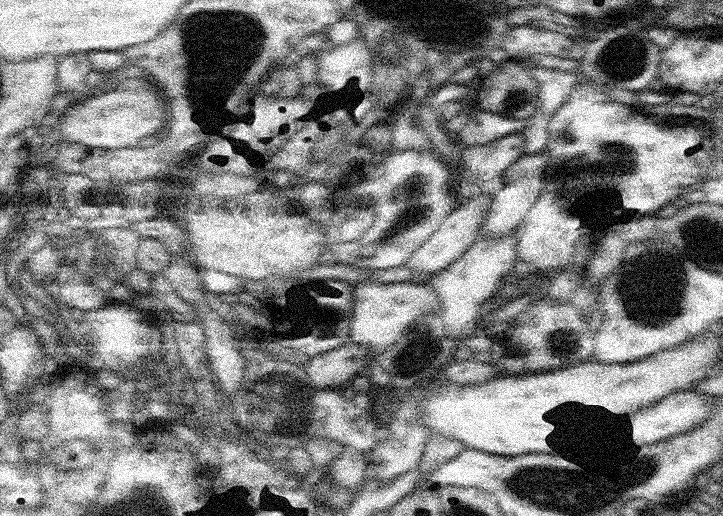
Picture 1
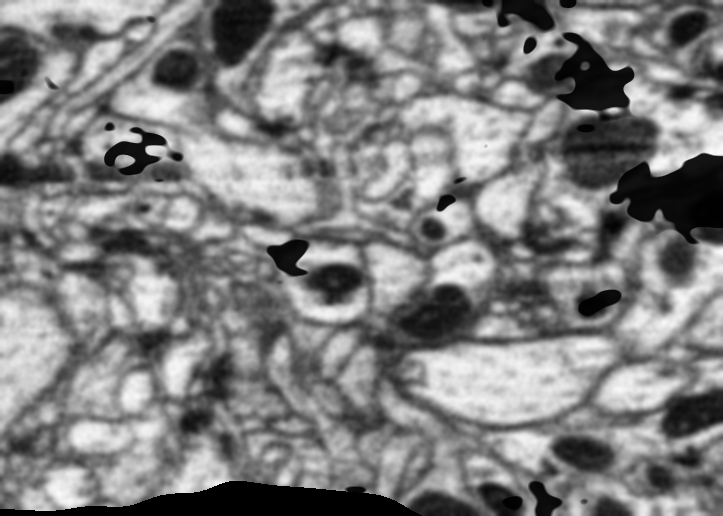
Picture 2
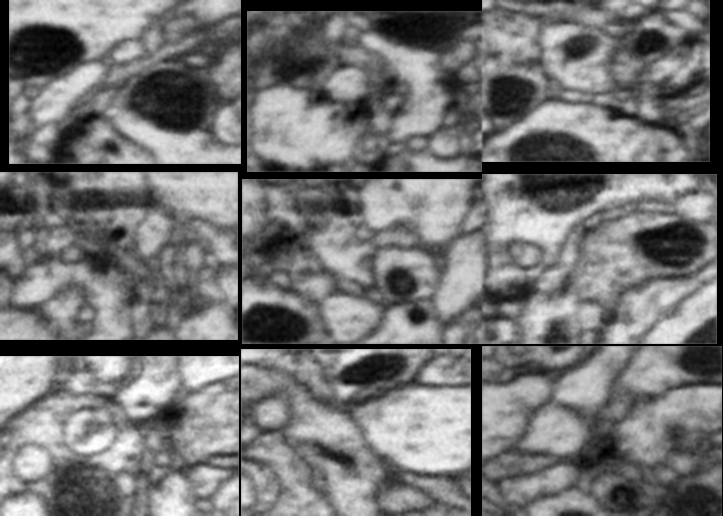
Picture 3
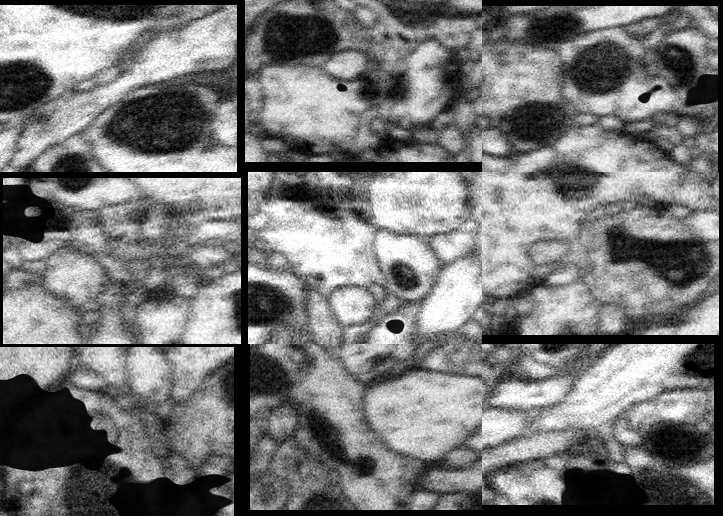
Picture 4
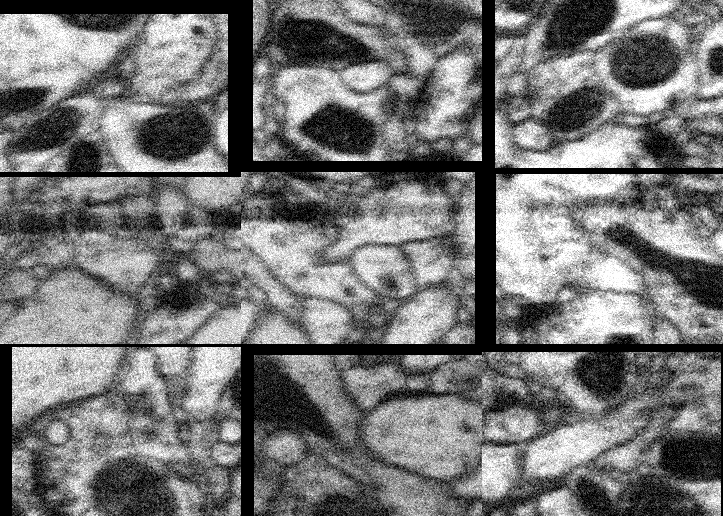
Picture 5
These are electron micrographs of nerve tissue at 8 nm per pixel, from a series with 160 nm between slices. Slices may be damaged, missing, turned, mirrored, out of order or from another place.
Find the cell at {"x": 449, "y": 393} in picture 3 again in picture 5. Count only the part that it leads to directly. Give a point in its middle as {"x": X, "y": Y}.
{"x": 435, "y": 437}

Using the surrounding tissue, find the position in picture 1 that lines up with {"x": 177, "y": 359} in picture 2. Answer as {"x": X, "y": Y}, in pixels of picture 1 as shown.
{"x": 135, "y": 388}

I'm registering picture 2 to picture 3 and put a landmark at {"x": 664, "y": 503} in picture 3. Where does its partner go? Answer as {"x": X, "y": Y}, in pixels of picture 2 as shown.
{"x": 693, "y": 480}

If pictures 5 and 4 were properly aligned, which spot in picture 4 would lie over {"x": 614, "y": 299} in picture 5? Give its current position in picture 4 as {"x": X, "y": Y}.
{"x": 575, "y": 287}

